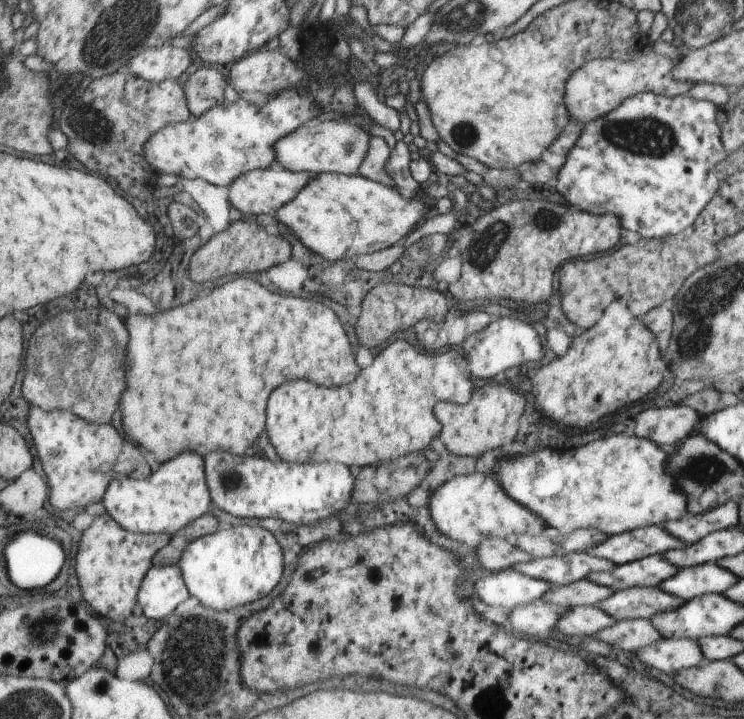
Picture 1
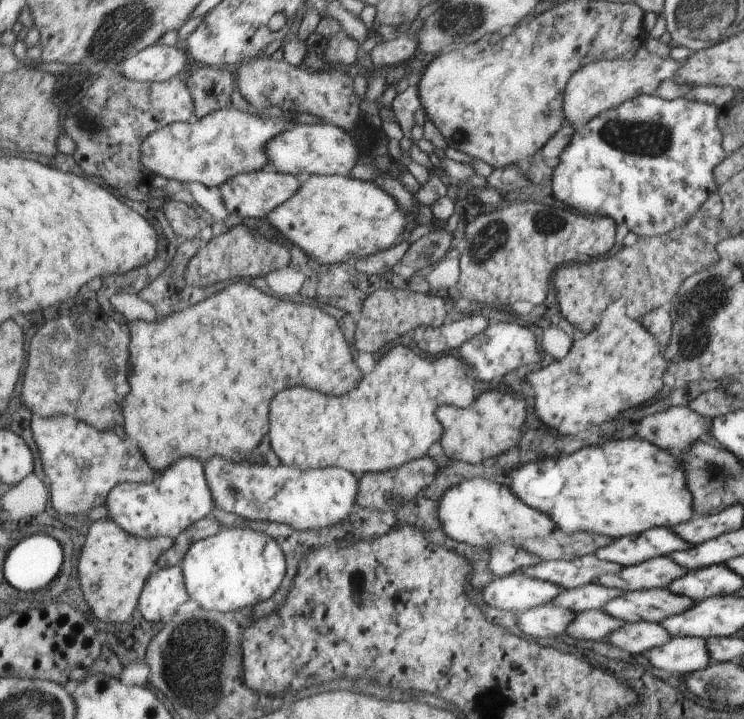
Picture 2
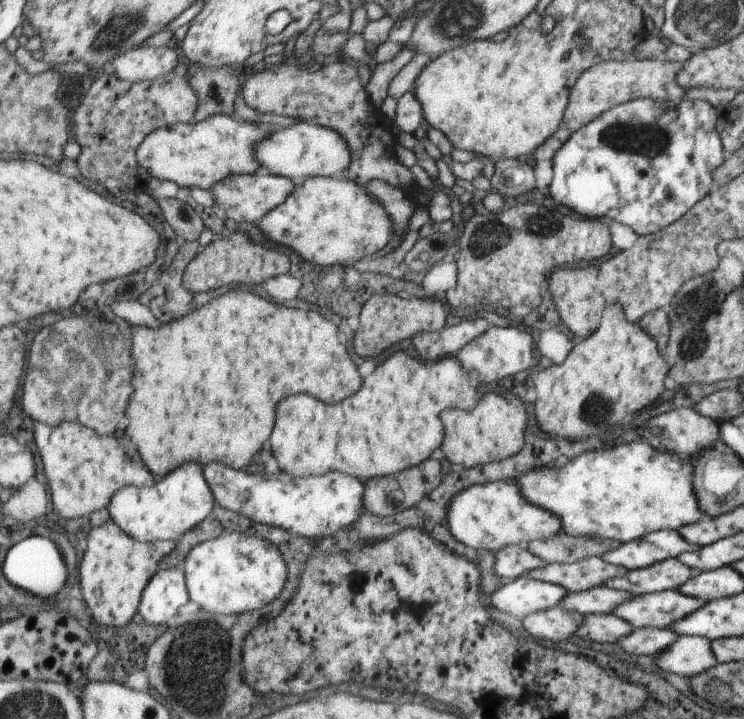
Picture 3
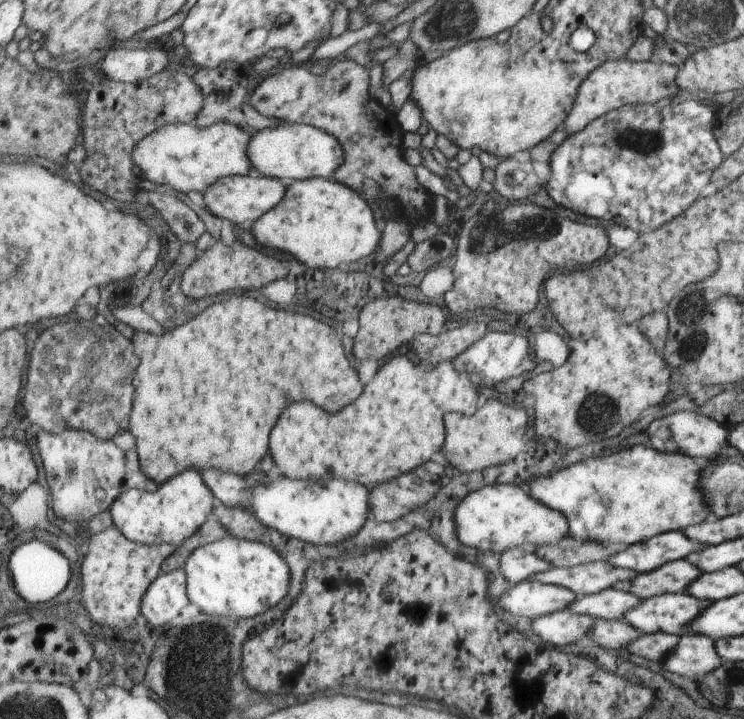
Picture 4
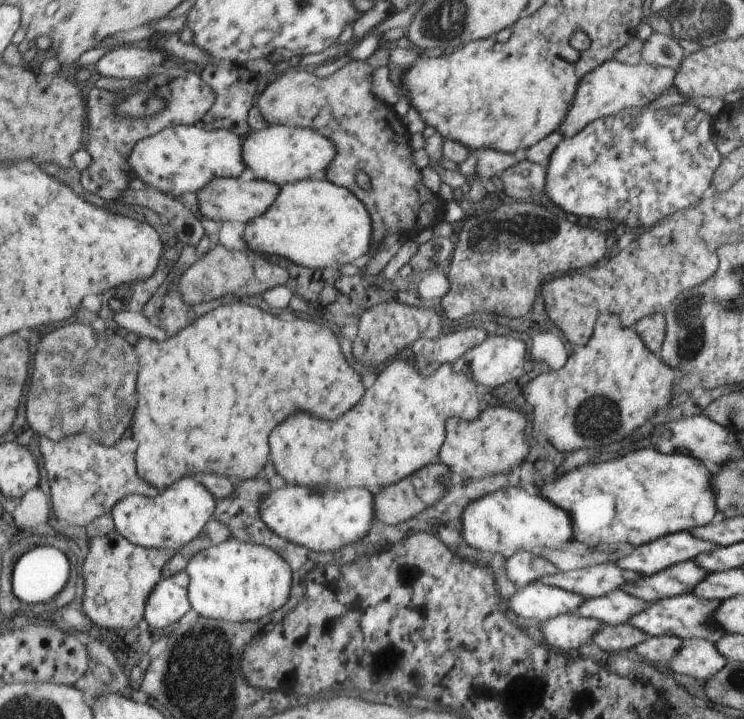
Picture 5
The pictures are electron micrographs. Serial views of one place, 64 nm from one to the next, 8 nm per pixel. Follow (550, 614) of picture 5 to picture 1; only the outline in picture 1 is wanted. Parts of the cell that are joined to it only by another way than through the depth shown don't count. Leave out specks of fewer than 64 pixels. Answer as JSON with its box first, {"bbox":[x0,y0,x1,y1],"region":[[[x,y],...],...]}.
{"bbox":[478,569,552,611],"region":[[[508,569],[483,575],[482,582],[478,582],[478,596],[487,605],[512,611],[522,605],[545,600],[545,594],[552,587],[542,579]]]}

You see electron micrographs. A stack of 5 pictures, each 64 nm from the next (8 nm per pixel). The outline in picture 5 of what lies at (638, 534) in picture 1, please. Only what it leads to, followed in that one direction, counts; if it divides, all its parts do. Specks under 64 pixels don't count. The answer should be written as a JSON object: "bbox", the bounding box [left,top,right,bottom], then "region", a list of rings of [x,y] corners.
{"bbox":[612,531,718,576],"region":[[[682,531],[637,546],[628,556],[614,557],[612,561],[624,570],[654,576],[680,562],[693,561],[701,554],[710,554],[718,549],[717,543],[704,541],[690,531]]]}

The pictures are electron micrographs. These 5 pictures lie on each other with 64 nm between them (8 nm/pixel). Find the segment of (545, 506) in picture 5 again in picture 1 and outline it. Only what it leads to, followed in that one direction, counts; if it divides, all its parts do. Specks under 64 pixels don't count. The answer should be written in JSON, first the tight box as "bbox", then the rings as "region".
{"bbox":[430,474,547,546],"region":[[[467,474],[450,478],[444,486],[434,490],[430,498],[433,521],[443,535],[455,541],[466,542],[468,546],[480,546],[485,538],[503,538],[511,534],[518,537],[533,533],[534,536],[546,530],[547,523],[540,515],[510,498],[493,476]]]}

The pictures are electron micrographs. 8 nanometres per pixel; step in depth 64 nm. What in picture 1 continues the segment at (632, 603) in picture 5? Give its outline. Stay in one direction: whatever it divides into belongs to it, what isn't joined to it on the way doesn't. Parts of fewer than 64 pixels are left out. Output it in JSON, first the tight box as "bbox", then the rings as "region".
{"bbox":[545,579,614,609],"region":[[[582,579],[578,582],[572,582],[570,586],[553,586],[545,594],[545,600],[563,609],[578,608],[578,606],[598,607],[602,601],[610,598],[614,591],[607,586]]]}

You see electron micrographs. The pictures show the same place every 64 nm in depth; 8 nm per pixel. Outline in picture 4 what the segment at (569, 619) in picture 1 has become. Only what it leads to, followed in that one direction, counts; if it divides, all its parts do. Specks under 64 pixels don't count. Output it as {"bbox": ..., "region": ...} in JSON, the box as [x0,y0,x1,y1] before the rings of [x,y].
{"bbox":[586,619,641,650],"region":[[[624,619],[594,620],[586,635],[602,648],[618,650],[641,636],[640,632]]]}

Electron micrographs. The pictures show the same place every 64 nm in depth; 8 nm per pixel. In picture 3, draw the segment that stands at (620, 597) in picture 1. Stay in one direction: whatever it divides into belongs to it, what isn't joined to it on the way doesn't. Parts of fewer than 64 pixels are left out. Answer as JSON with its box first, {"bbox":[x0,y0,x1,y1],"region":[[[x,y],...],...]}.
{"bbox":[613,590,705,629],"region":[[[678,590],[634,595],[622,602],[613,615],[636,627],[669,629],[682,618],[705,606],[705,601],[681,594]]]}

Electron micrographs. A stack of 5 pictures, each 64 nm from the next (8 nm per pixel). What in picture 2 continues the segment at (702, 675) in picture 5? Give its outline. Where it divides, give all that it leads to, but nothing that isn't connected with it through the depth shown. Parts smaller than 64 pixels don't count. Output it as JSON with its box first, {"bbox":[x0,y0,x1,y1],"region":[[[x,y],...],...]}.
{"bbox":[643,637,711,676],"region":[[[673,637],[672,641],[643,656],[656,668],[679,676],[696,673],[711,664],[706,639],[698,637]]]}

